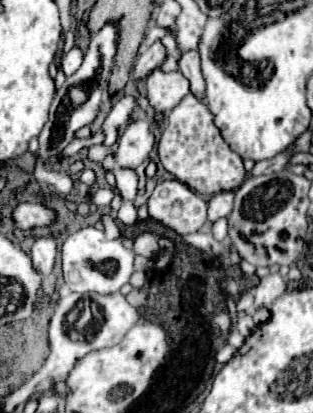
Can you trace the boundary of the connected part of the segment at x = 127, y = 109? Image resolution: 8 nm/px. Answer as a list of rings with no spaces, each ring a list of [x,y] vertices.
[[[131,94],[119,96],[119,100],[113,104],[113,108],[111,108],[111,112],[109,112],[109,116],[107,116],[105,124],[103,124],[103,130],[107,134],[105,144],[113,144],[115,142],[117,126],[127,124],[131,120],[131,114],[133,114],[135,106],[137,106],[137,102],[135,102],[135,98]]]

